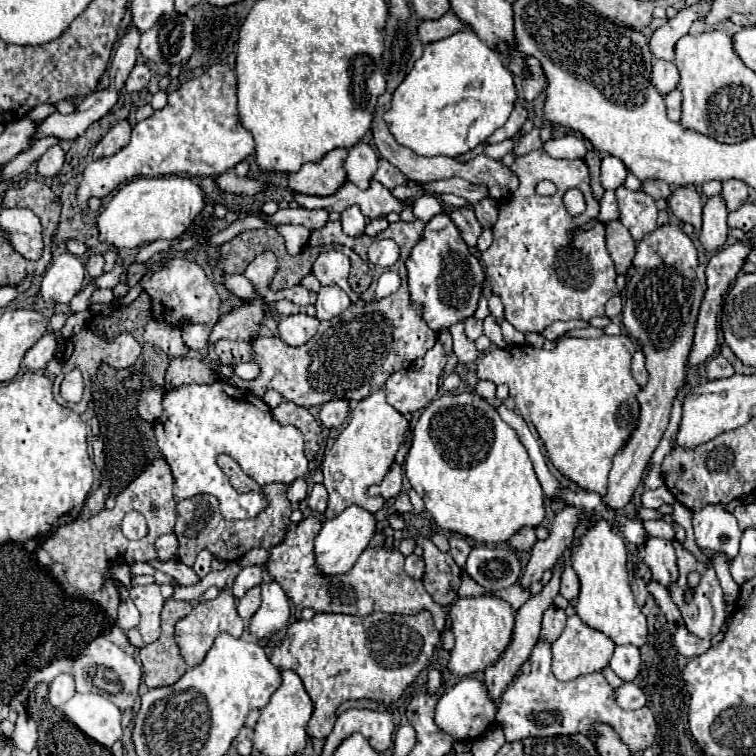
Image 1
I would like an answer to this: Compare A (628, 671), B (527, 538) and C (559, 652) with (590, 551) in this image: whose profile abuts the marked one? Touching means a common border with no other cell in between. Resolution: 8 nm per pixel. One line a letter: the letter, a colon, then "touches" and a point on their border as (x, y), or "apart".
A: touches (628, 644)
B: apart
C: touches (596, 629)

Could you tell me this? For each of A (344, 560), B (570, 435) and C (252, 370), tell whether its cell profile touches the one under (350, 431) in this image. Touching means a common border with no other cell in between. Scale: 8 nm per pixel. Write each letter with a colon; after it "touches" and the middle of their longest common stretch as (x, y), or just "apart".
A: touches (347, 507)
B: apart
C: apart

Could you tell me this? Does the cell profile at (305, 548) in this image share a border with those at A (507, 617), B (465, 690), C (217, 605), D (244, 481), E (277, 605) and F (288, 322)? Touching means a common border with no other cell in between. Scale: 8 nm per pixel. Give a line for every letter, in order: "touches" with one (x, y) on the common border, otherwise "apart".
A: touches (447, 618)
B: apart
C: apart
D: touches (282, 537)
E: touches (282, 588)
F: apart

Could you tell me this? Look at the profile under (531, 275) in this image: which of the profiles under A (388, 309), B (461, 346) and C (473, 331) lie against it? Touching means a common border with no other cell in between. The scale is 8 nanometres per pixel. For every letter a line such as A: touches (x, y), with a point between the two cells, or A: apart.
A: apart
B: apart
C: apart

